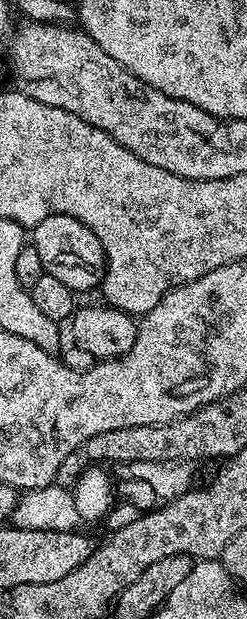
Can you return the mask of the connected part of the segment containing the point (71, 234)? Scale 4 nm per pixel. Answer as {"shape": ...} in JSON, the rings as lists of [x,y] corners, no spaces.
{"shape":[[[54,214],[34,226],[29,238],[37,248],[37,256],[41,256],[43,273],[57,276],[61,284],[69,284],[69,288],[76,292],[91,290],[94,286],[96,289],[102,283],[107,270],[107,257],[101,248],[101,240],[97,240],[97,236],[93,236],[93,232],[81,224],[81,220]]]}

